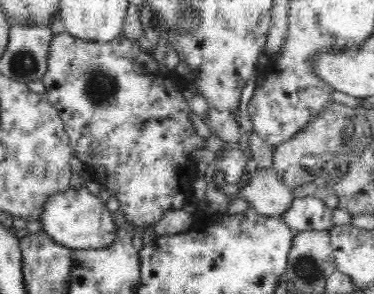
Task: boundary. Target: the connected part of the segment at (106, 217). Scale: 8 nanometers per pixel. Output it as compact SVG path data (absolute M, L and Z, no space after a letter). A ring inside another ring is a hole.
M70 187L68 190L65 193L53 195L49 199L45 209L43 209L43 215L38 217L45 235L56 241L59 245L71 247L73 250L96 250L110 246L115 241L116 229L118 227L113 222L113 215L107 209L106 204L99 197L92 195L85 187L77 190Z

